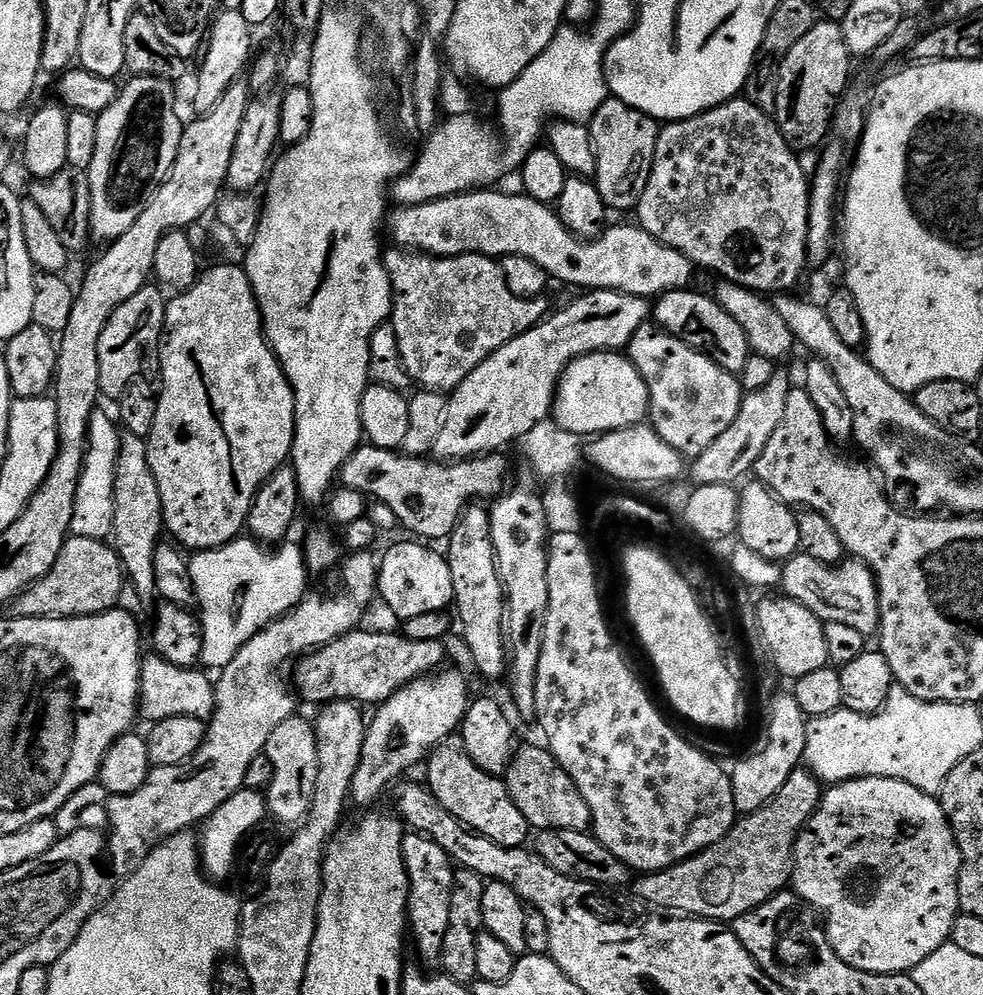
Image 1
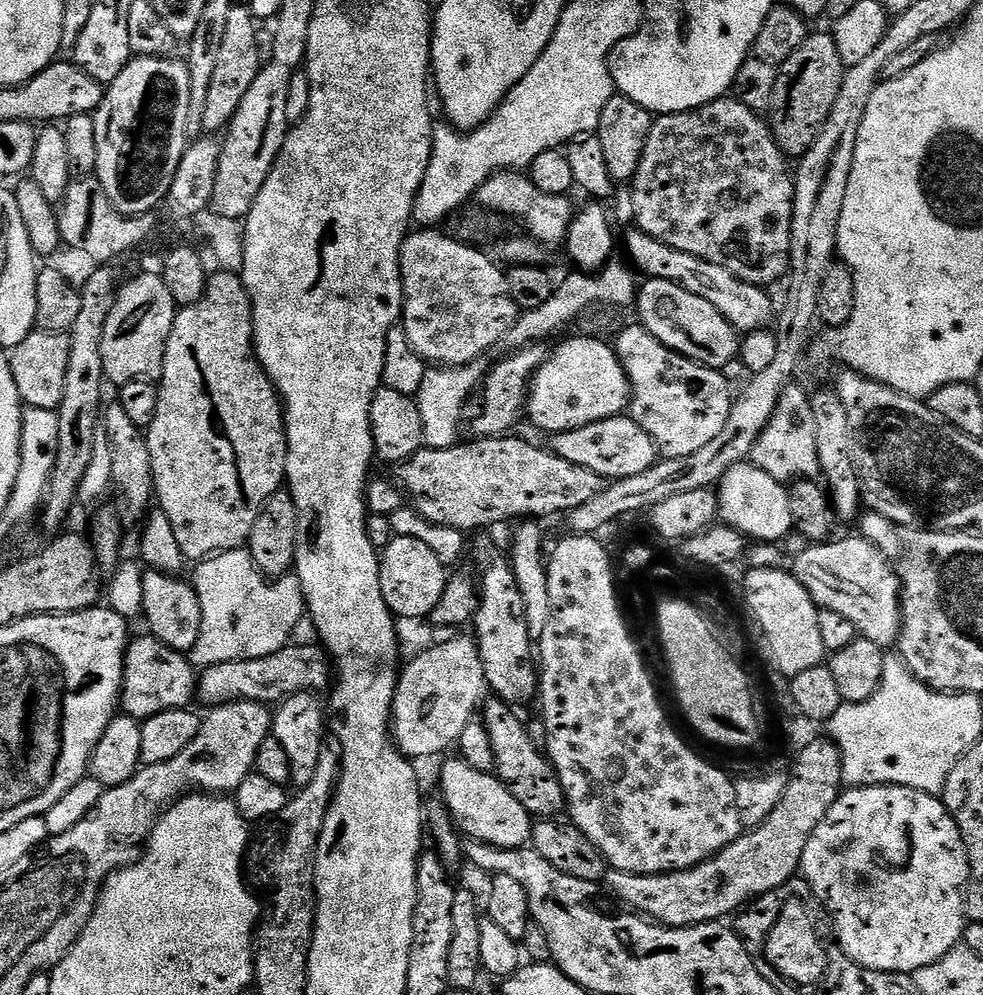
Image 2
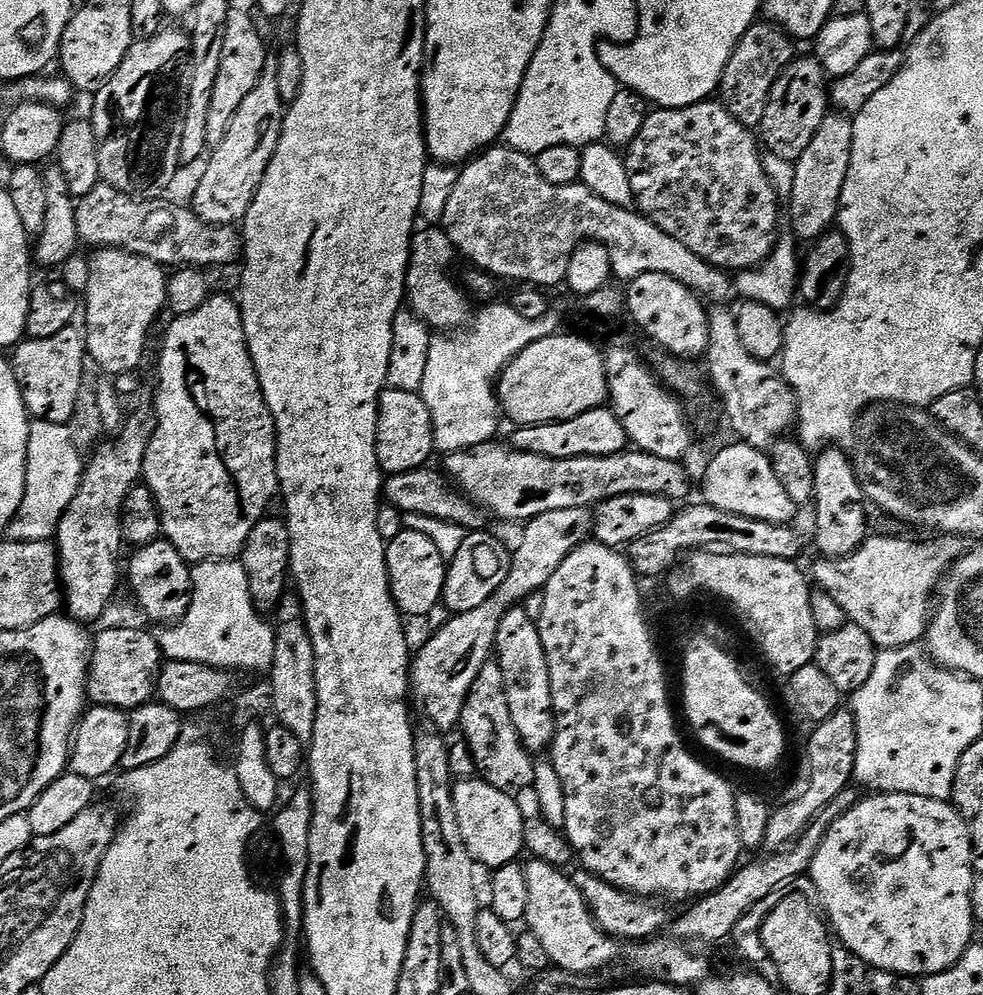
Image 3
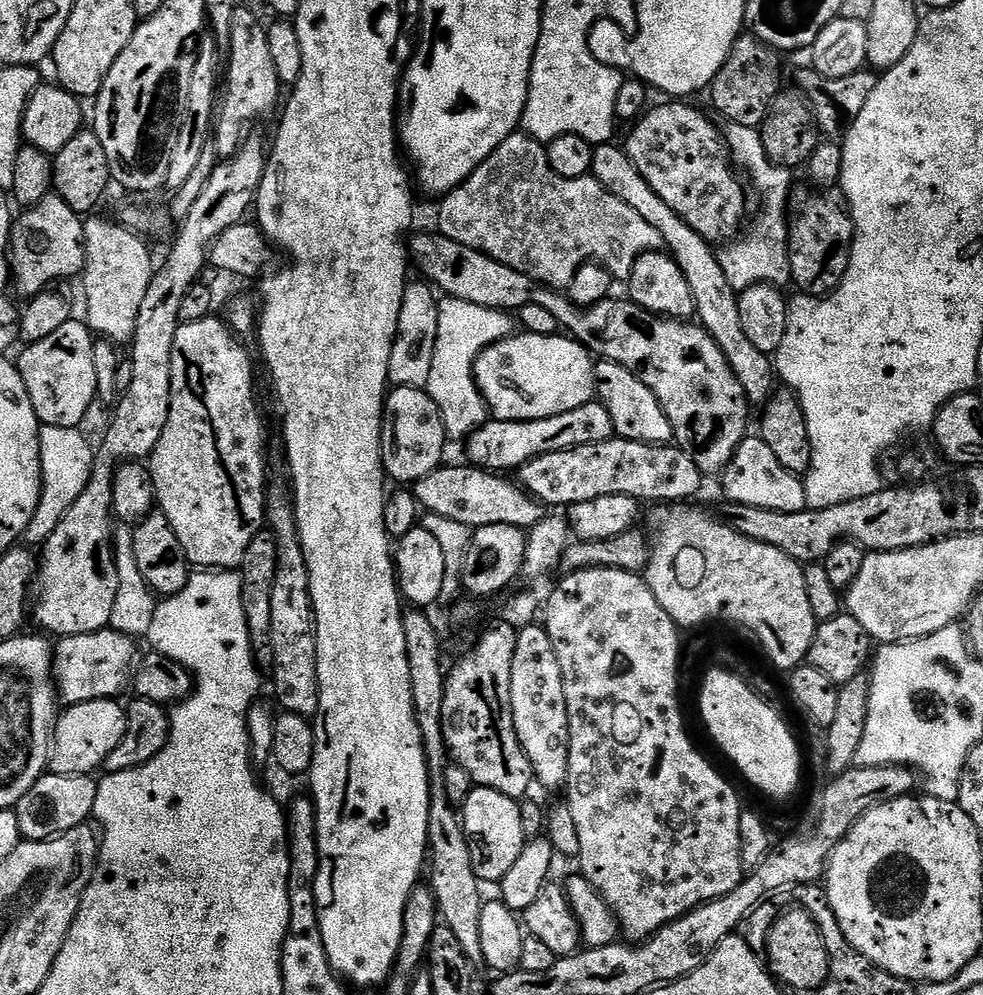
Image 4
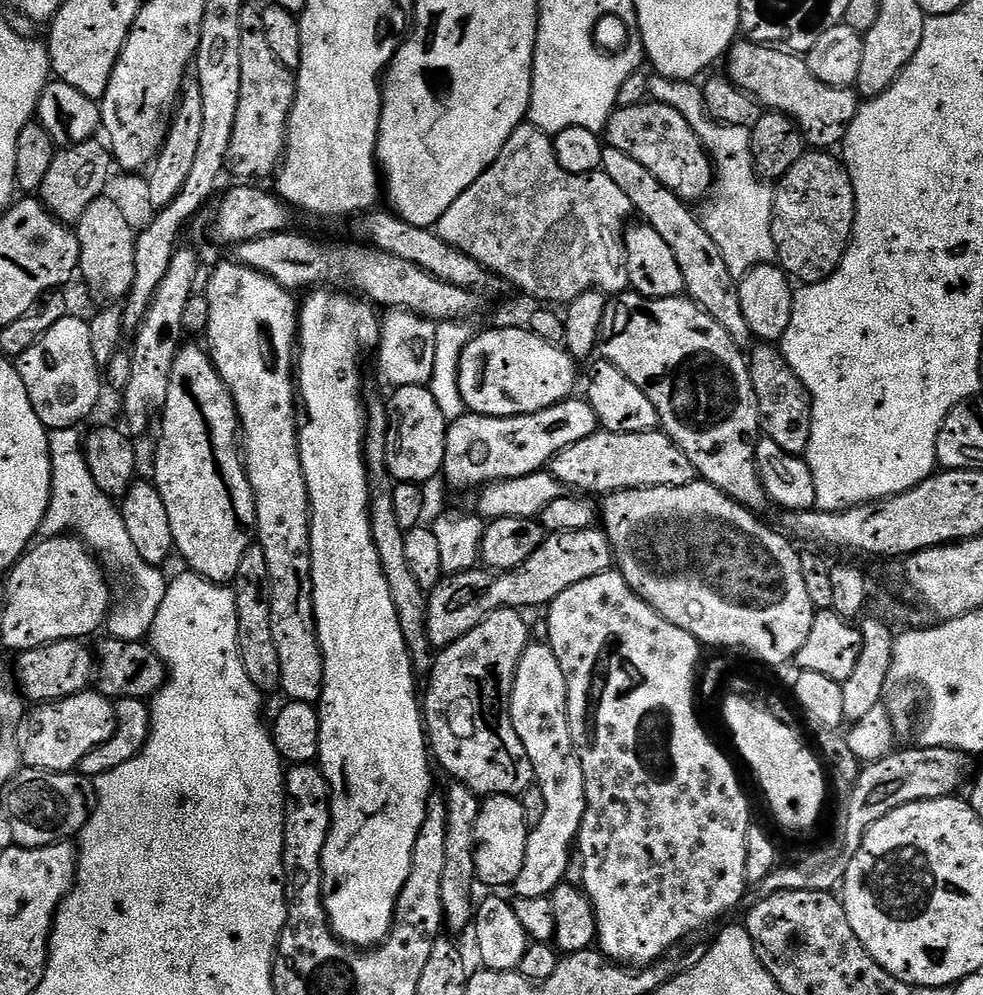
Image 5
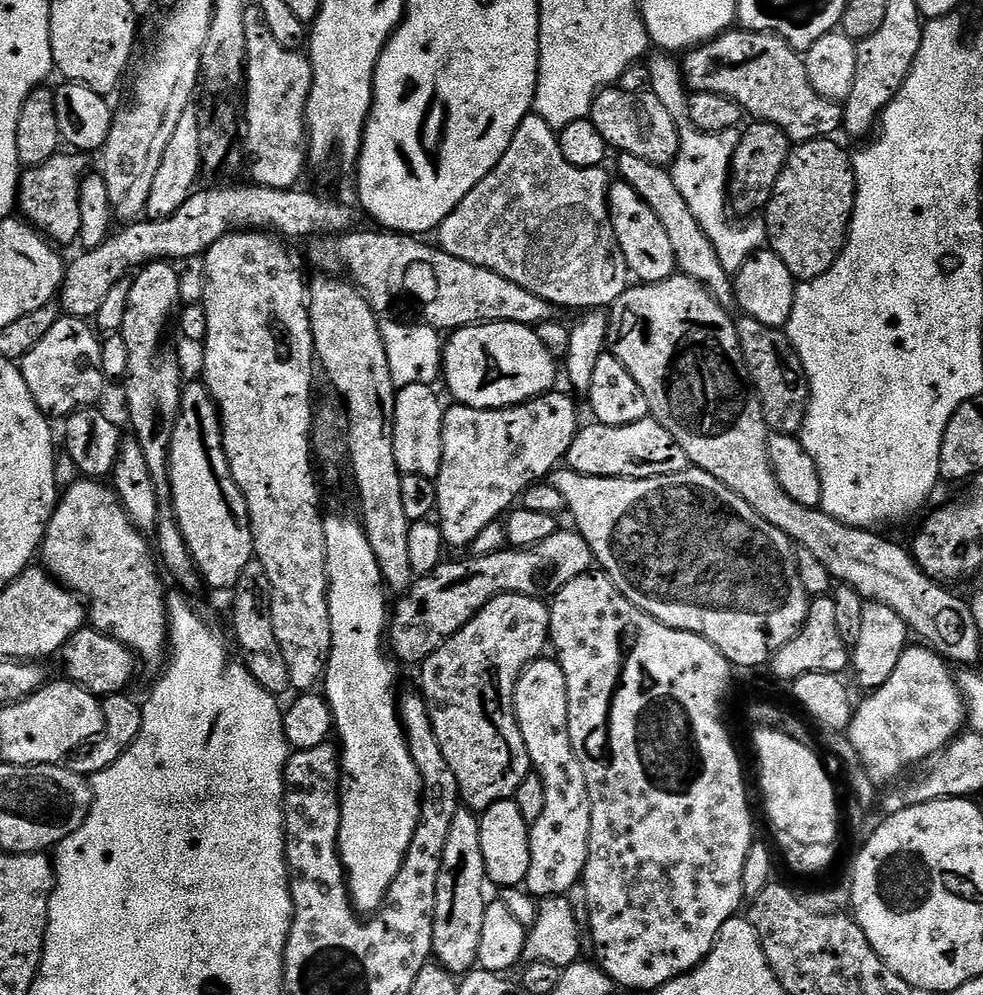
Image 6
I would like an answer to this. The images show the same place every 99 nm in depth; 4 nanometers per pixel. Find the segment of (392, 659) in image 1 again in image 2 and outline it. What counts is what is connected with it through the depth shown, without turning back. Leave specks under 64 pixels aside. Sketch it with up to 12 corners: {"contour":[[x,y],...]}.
{"contour":[[286,646],[262,658],[209,664],[204,706],[276,706],[329,687],[323,647]]}

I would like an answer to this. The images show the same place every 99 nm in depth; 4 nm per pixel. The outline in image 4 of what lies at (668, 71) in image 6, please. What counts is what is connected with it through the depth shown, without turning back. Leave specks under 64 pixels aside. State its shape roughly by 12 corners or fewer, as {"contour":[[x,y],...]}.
{"contour":[[725,123],[732,163],[764,213],[719,249],[736,293],[792,284],[788,249],[793,173],[759,128]]}

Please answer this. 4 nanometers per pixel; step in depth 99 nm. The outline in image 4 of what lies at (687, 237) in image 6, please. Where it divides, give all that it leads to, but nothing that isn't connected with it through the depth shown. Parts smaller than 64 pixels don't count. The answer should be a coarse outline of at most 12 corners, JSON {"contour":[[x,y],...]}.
{"contour":[[616,142],[590,175],[662,234],[749,405],[767,404],[774,364],[742,331],[717,249],[690,230]]}

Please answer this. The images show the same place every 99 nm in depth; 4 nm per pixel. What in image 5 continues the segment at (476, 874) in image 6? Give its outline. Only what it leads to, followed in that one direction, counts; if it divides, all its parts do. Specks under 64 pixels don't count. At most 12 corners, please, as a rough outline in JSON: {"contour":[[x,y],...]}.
{"contour":[[464,784],[443,793],[447,927],[473,923],[472,827],[481,797]]}

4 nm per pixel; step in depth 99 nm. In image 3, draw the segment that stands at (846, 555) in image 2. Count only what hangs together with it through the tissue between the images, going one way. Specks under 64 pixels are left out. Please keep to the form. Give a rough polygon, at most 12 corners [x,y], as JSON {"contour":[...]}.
{"contour":[[872,534],[815,583],[877,649],[925,639],[959,536]]}

